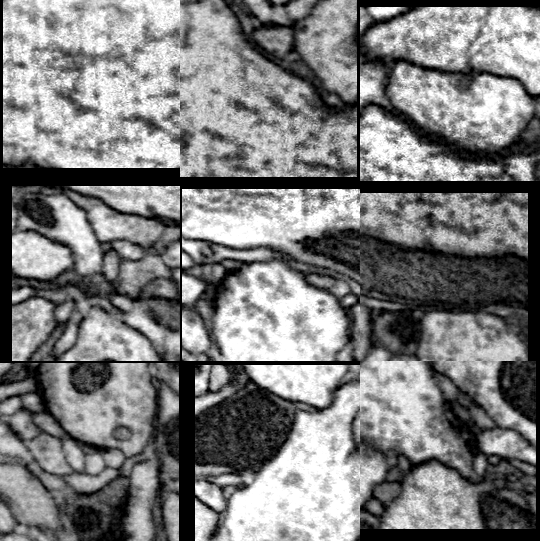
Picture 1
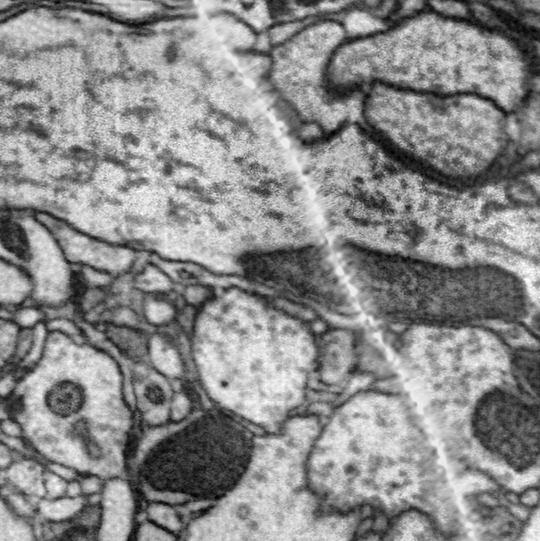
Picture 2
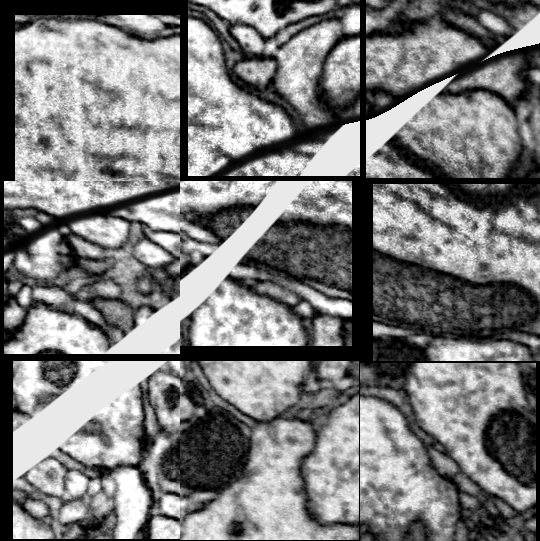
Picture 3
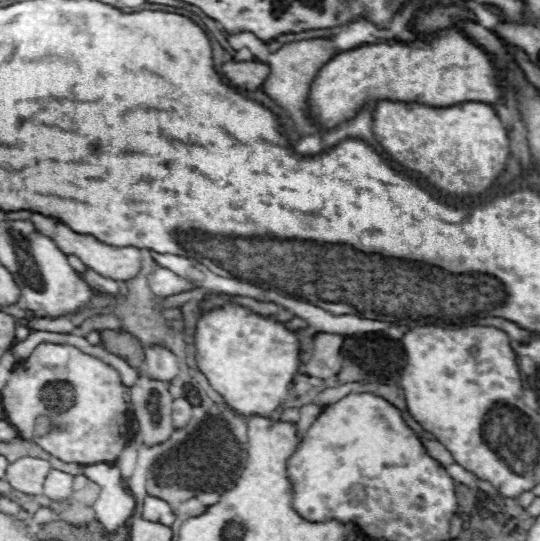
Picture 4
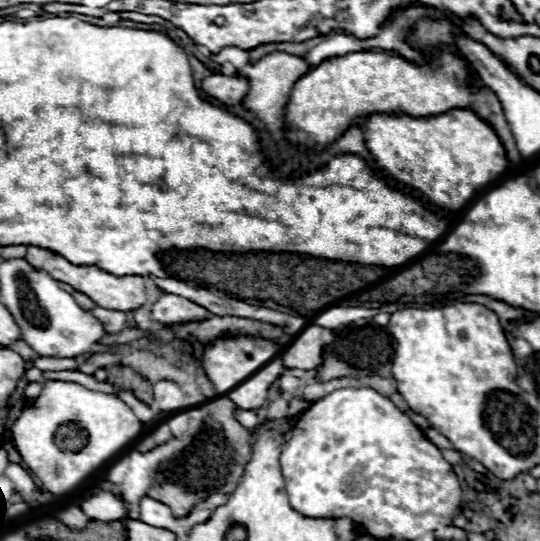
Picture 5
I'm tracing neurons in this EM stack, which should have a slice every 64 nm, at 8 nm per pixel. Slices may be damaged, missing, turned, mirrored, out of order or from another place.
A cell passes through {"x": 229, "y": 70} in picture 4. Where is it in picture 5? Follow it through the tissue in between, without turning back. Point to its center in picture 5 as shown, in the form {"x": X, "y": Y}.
{"x": 231, "y": 91}

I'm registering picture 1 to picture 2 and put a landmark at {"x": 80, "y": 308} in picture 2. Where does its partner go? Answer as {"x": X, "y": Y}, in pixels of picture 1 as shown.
{"x": 115, "y": 287}

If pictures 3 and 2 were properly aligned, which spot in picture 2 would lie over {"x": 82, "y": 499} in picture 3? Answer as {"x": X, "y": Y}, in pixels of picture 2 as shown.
{"x": 63, "y": 501}

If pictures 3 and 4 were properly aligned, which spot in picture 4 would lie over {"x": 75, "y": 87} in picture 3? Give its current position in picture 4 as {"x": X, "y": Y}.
{"x": 60, "y": 66}

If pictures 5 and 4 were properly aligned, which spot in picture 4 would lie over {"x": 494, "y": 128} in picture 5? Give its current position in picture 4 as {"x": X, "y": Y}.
{"x": 500, "y": 121}

